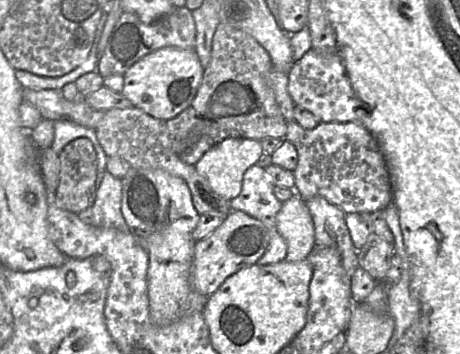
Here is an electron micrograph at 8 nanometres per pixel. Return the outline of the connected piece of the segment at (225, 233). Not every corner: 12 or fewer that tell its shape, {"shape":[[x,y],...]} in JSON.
{"shape":[[231,211],[195,243],[193,291],[212,295],[256,264],[271,230]]}

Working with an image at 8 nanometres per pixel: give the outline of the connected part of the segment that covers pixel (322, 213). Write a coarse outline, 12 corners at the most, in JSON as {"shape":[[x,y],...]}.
{"shape":[[324,197],[306,205],[315,245],[338,250],[349,278],[359,267],[345,212]]}

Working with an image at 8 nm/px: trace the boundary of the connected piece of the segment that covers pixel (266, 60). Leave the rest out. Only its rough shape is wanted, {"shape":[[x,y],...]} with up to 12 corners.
{"shape":[[220,22],[195,98],[166,121],[195,165],[229,137],[284,139],[268,52]]}

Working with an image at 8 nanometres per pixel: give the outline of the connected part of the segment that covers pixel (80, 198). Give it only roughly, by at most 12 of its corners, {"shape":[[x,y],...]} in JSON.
{"shape":[[87,138],[61,153],[56,204],[79,214],[96,200],[97,155]]}

